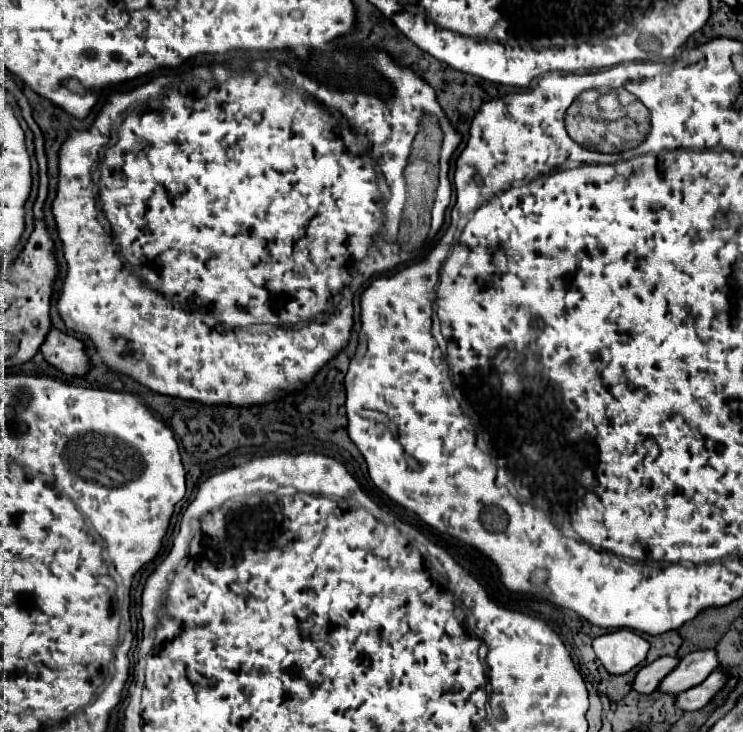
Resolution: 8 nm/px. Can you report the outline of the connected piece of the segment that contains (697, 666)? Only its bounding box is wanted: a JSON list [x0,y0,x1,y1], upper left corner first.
[658,650,718,694]

